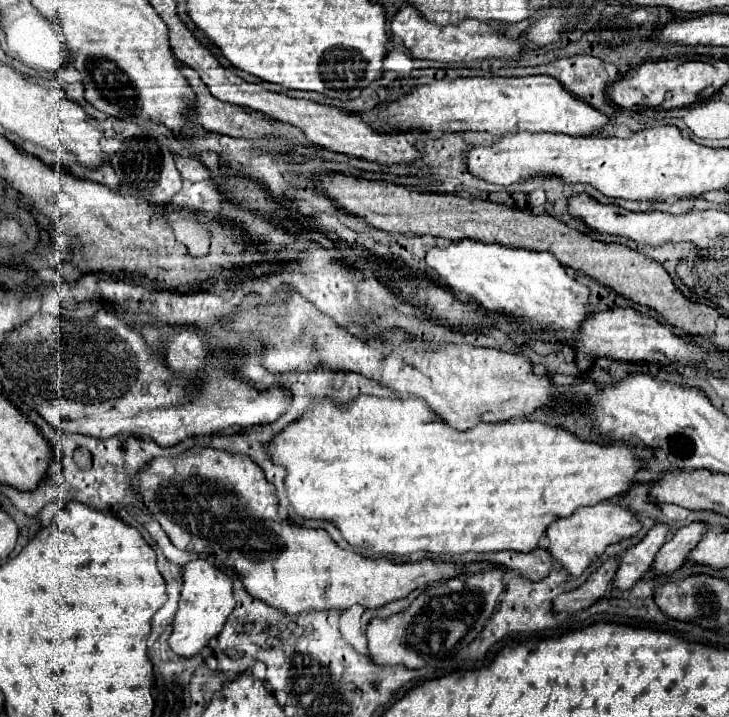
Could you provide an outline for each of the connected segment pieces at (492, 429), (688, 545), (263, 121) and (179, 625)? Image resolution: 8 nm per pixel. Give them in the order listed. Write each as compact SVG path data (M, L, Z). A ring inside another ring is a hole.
M357 396L347 404L339 404L331 398L311 398L309 410L299 420L295 420L293 424L277 432L269 440L269 444L263 444L263 448L269 454L273 464L279 464L287 470L287 476L285 476L287 496L293 510L301 518L333 522L353 548L363 548L363 550L375 548L377 556L391 556L393 560L407 558L413 552L427 552L433 556L451 556L451 558L465 552L497 552L497 550L531 552L553 520L567 518L581 506L613 500L615 496L619 498L633 484L633 478L641 468L641 464L633 458L631 448L627 448L625 444L599 446L591 442L581 442L567 430L551 424L509 420L509 422L497 422L497 424L477 424L467 432L459 432L455 428L447 428L447 424L437 422L435 416L431 416L431 410L427 408L427 404L423 404L423 400L415 396L403 396L403 398Z
M691 522L687 526L681 526L669 540L667 544L663 544L663 548L657 552L653 568L661 574L667 572L675 572L687 558L687 554L691 550L697 548L697 544L701 542L701 538L707 532L707 524L705 522Z
M179 64L179 70L181 74L185 76L187 84L191 86L193 94L195 94L195 102L191 104L193 108L189 108L189 116L191 120L195 120L195 124L203 126L205 130L211 130L211 132L219 132L219 134L227 134L227 136L235 136L235 138L261 138L261 136L281 136L281 138L289 138L289 140L295 140L297 144L309 144L305 140L305 136L297 130L297 128L291 128L291 124L279 124L277 120L271 120L271 116L263 116L261 112L253 112L249 108L243 108L243 106L233 106L229 102L223 102L223 100L217 100L209 90L207 86L201 82L199 74L189 68L189 66L183 66Z
M191 560L187 566L183 566L183 590L179 600L179 610L173 618L173 634L169 636L169 646L179 656L195 656L201 652L201 648L207 646L211 638L215 638L231 610L235 608L233 588L227 574L211 566L207 560Z

